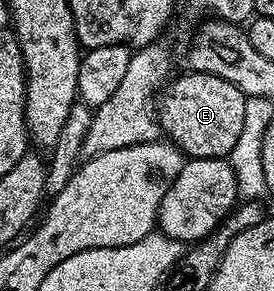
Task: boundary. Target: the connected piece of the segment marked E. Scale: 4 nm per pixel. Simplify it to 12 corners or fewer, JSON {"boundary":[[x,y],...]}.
{"boundary":[[204,72],[158,93],[162,135],[192,160],[227,158],[247,97]]}

